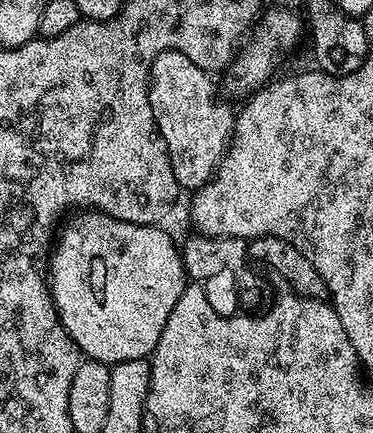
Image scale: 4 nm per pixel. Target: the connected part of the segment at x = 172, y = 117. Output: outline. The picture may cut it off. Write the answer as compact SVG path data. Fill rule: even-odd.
M178 51L159 53L149 70L151 113L155 113L155 125L163 133L177 186L184 190L186 187L189 193L212 179L233 139L234 108L217 99L208 74L202 64Z

